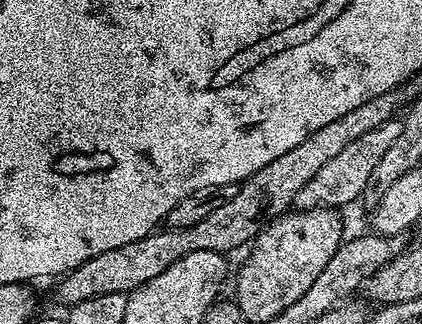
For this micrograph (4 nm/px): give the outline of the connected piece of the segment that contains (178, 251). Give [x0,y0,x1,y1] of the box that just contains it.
[56,92,397,306]

